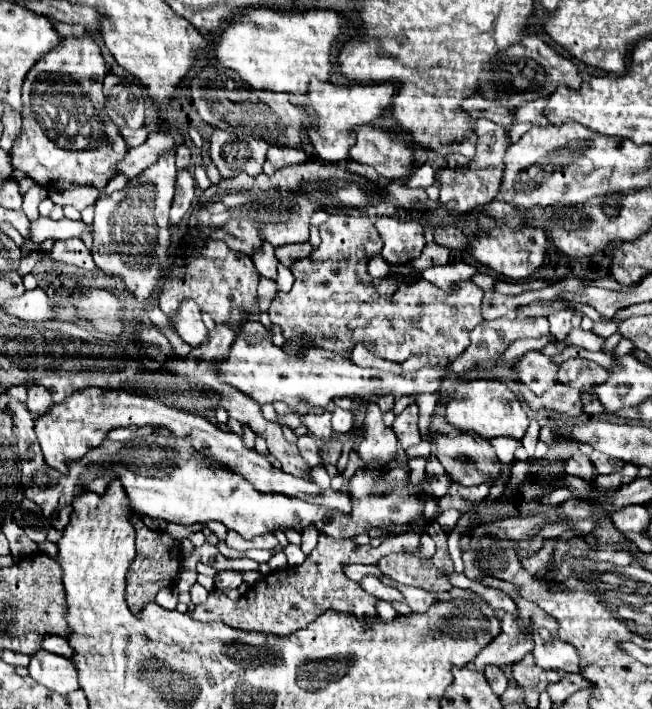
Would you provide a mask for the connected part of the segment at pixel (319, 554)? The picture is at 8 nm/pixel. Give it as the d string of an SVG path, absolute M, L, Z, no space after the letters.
M319 536L317 548L307 556L307 560L301 566L269 572L255 586L249 586L247 592L235 604L229 604L231 600L221 598L219 606L215 610L217 594L211 594L213 608L209 610L211 612L209 618L217 616L223 624L243 630L243 632L271 633L278 636L286 636L305 627L325 610L353 614L361 624L371 626L379 620L379 616L377 616L379 598L367 594L359 582L349 580L343 572L343 566L371 563L374 565L381 557L382 554L378 548L374 548L370 544L359 546L354 539L341 539L340 541L335 538L327 538L327 536Z

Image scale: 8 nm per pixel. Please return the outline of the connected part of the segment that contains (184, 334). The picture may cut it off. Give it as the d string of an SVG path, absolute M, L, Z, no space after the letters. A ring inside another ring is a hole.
M185 300L181 304L179 312L173 316L173 322L175 322L175 332L191 346L199 346L209 334L209 330L201 320L199 306L191 300Z

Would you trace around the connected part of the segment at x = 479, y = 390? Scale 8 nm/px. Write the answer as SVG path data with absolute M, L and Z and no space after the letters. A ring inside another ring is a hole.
M475 380L469 384L469 392L465 396L453 398L447 404L447 420L461 432L475 432L485 440L493 440L499 436L509 436L521 440L529 428L529 416L523 410L521 400L509 390L505 382L499 380ZM483 384L483 386L473 386Z

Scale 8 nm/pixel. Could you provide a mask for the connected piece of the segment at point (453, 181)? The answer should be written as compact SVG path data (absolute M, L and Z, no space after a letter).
M466 165L465 171L460 172L454 167L453 170L449 170L447 166L437 168L435 170L435 181L441 185L441 198L439 202L449 202L449 200L455 200L457 206L455 206L455 214L459 212L467 212L479 204L487 204L491 202L497 194L499 194L499 186L501 186L501 176L503 176L503 166L495 166L495 168L473 168L469 170Z

